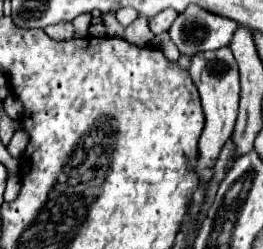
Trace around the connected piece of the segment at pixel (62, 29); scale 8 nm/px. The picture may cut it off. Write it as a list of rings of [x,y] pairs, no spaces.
[[[61,22],[55,25],[47,26],[44,31],[53,40],[63,41],[74,37],[74,27],[71,22]]]

